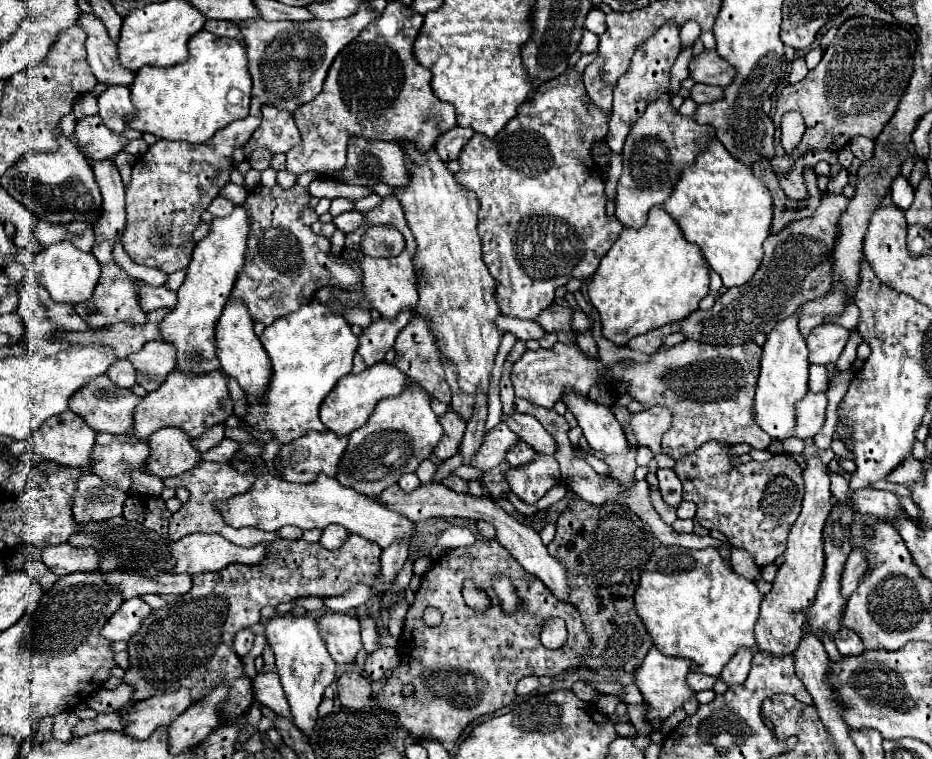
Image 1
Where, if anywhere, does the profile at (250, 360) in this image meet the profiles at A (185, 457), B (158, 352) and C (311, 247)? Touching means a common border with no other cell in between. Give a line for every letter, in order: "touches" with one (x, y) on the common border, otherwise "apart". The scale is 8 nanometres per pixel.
A: apart
B: apart
C: touches (246, 306)

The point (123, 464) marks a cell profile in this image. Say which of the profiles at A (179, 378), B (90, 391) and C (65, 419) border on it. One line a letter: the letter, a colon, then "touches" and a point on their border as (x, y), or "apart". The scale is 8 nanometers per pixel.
A: touches (138, 439)
B: touches (114, 433)
C: touches (90, 452)

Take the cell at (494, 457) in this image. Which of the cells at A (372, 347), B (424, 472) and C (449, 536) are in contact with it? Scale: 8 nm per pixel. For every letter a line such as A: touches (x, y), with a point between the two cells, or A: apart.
A: apart
B: apart
C: apart

